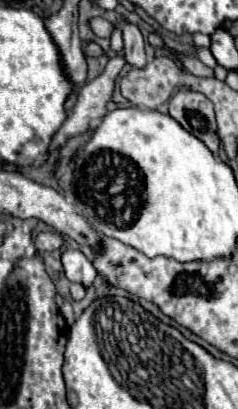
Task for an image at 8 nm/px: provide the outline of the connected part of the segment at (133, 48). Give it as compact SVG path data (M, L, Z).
M125 23L123 25L123 41L125 41L125 59L131 67L135 69L145 69L147 59L145 59L145 51L143 51L143 35L139 33L139 29L133 23Z

